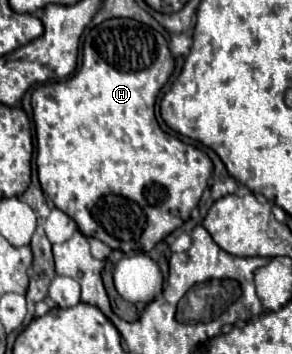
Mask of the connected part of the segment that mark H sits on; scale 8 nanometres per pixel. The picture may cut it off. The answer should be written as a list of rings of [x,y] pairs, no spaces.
[[[111,18],[95,26],[83,42],[81,70],[59,82],[33,90],[33,118],[37,136],[37,172],[47,198],[71,216],[85,236],[99,238],[125,254],[149,252],[157,242],[183,226],[201,200],[213,174],[211,158],[165,134],[155,120],[155,100],[175,68],[163,34],[133,18]]]

